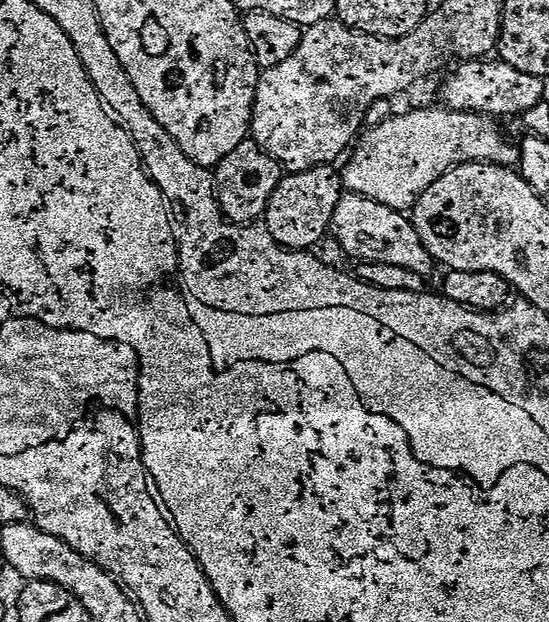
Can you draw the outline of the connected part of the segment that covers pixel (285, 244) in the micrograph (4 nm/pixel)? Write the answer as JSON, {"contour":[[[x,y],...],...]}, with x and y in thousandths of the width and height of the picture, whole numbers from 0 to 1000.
{"contour":[[[588,264],[556,277],[519,281],[517,288],[506,293],[506,305],[499,305],[485,331],[477,349],[479,365],[486,378],[495,379],[499,389],[519,402],[574,400],[574,392],[590,378],[599,378],[608,338],[621,314],[623,283],[607,265]]]}

